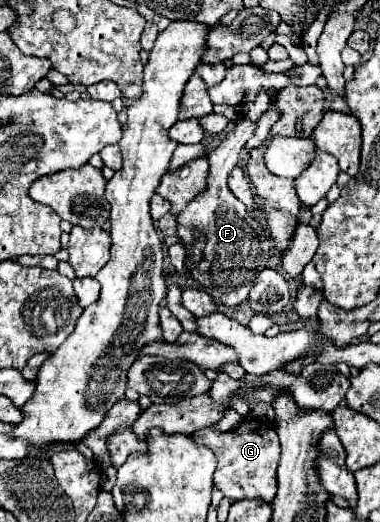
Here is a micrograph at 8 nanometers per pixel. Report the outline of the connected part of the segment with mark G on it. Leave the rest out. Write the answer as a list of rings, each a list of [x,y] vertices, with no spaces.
[[[245,420],[239,430],[219,432],[215,428],[203,428],[193,434],[195,442],[209,446],[219,464],[215,470],[215,486],[225,494],[239,498],[261,498],[273,502],[277,492],[277,466],[279,466],[279,438],[271,422]]]

